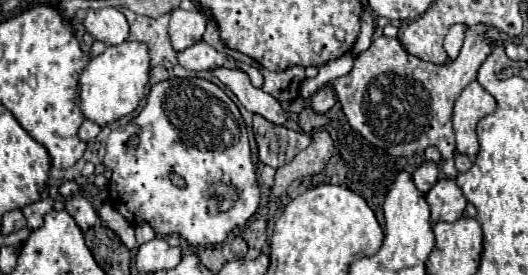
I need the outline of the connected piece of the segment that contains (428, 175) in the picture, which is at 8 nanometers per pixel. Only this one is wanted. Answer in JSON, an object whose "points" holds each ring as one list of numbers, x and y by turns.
{"points":[[423,162,423,164,417,168,417,172,413,174,413,182,415,182,415,186,419,188,419,192,425,196,425,194,433,188,433,184,437,182,437,164,433,164,433,162]]}

